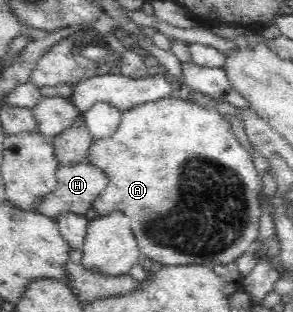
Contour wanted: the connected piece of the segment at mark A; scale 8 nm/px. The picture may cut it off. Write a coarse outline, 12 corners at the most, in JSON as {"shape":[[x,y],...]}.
{"shape":[[173,94],[122,112],[92,207],[142,259],[253,250],[260,177],[218,109]]}

